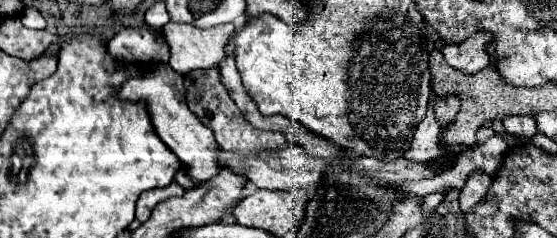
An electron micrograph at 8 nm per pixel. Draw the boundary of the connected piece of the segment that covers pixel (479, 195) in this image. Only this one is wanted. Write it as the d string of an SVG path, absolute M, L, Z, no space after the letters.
M482 169L474 171L474 173L468 177L466 185L460 189L460 193L462 193L460 205L462 205L462 211L464 211L464 213L468 213L476 203L482 203L482 201L486 199L486 191L490 189L492 181L494 181L492 175L488 175L488 173L482 171Z

